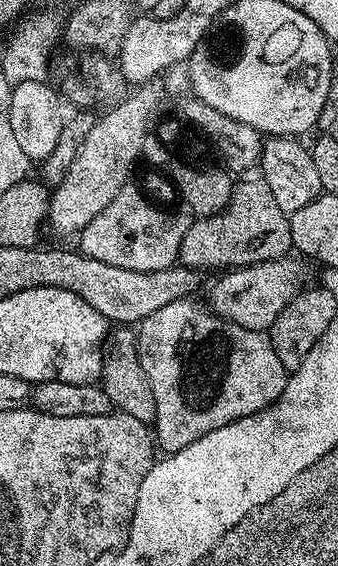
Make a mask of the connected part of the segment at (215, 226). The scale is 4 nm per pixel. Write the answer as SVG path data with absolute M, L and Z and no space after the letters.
M264 177L249 178L232 187L227 195L225 210L205 218L202 222L194 221L181 245L179 262L198 272L211 266L240 268L256 262L281 260L293 250L289 215L282 212L271 196L271 188Z

